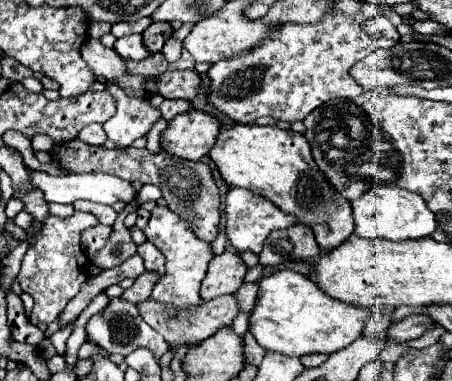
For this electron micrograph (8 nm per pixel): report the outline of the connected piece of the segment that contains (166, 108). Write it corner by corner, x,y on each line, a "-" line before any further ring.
164,100
160,106
162,118
166,118
166,120
172,120
186,110
190,110
190,102
186,102
186,100

